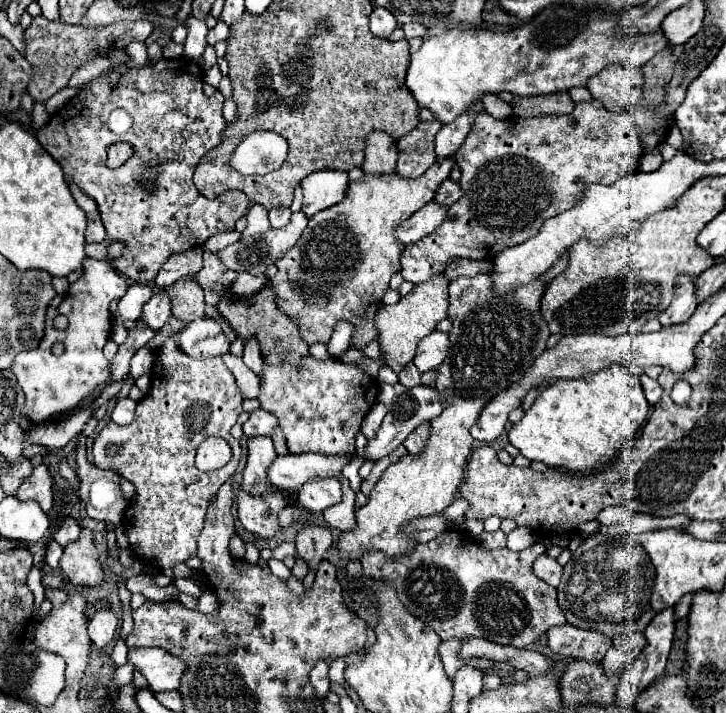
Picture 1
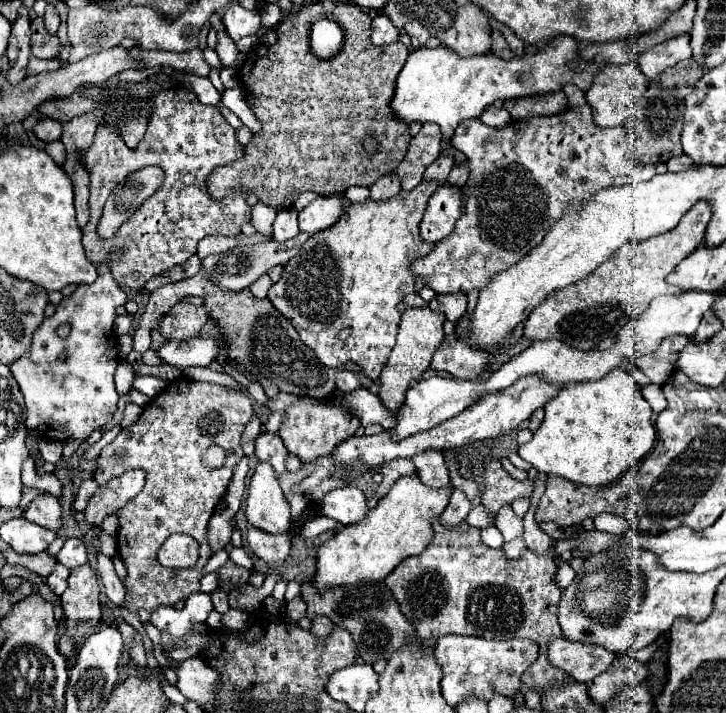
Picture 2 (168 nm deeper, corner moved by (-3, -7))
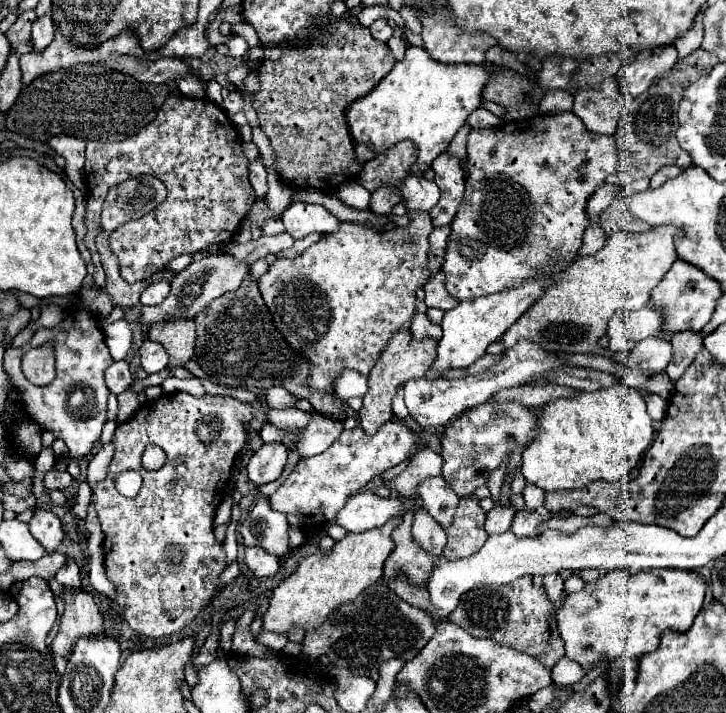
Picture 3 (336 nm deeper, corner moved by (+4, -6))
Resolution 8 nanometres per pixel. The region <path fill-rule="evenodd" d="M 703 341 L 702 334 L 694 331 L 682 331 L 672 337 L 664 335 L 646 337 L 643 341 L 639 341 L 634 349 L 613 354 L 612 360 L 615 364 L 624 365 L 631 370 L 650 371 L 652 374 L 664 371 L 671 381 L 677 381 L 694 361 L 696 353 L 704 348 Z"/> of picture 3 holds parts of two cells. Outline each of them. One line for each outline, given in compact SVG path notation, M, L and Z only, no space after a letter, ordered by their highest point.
M682 331L669 337L669 340L672 345L672 355L664 372L671 381L677 381L694 361L696 353L704 348L704 338L701 333Z
M646 337L627 352L612 355L615 364L624 365L631 370L661 373L669 364L672 355L672 345L669 337Z

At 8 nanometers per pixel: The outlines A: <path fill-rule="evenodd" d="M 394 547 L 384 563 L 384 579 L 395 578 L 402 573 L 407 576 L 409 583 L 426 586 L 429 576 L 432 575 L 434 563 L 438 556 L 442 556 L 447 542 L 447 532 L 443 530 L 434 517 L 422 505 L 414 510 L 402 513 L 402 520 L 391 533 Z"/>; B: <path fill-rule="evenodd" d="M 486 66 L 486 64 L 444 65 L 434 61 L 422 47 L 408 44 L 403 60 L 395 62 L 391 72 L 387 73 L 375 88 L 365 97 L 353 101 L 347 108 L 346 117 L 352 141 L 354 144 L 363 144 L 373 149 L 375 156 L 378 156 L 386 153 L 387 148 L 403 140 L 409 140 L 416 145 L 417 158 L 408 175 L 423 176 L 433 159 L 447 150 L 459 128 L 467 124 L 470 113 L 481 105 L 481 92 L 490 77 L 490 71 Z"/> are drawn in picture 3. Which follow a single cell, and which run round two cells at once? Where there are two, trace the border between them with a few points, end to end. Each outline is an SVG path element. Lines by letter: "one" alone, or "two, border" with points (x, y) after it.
A: two, border (414, 510), (410, 527), (411, 539), (427, 552), (437, 556)
B: one

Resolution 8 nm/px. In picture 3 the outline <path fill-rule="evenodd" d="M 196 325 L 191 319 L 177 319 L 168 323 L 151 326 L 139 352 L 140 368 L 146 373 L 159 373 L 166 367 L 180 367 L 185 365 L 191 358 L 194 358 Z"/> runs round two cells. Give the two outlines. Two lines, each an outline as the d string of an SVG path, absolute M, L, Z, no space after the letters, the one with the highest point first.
M177 319L151 326L147 337L163 345L169 355L168 367L180 367L194 358L196 325L191 319Z
M145 337L145 341L143 341L138 352L139 357L141 357L140 368L149 375L159 373L169 365L169 355L163 345L156 343L156 341L150 341L148 337Z

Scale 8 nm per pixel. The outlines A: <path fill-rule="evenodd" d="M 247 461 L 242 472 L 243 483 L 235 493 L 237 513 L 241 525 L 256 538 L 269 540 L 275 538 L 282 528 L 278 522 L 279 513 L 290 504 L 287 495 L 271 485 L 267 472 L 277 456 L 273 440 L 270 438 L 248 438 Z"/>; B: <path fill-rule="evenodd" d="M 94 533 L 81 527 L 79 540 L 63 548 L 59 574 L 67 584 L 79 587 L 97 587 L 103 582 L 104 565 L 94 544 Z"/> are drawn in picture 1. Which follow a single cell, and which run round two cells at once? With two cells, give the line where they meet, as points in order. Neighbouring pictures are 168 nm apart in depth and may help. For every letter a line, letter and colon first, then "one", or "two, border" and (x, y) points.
A: two, border (273, 487), (264, 497), (255, 497), (245, 490), (239, 489)
B: one

